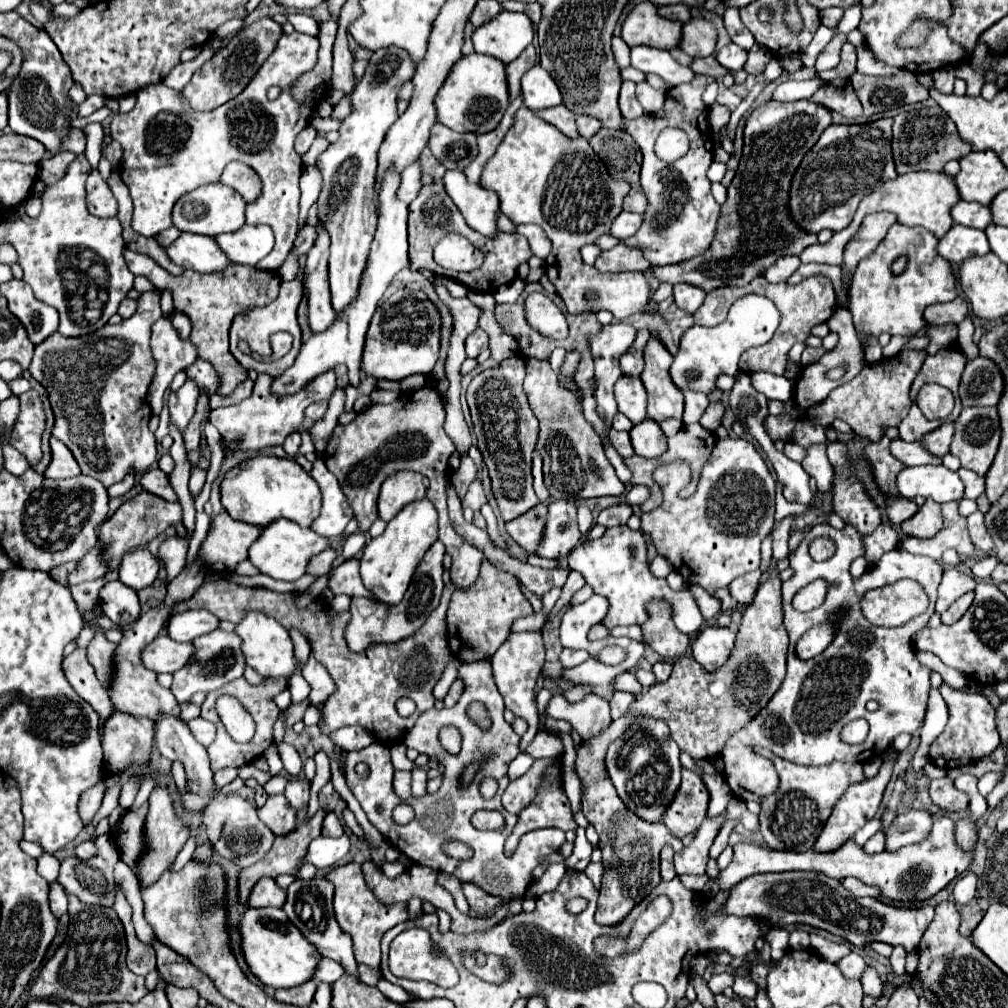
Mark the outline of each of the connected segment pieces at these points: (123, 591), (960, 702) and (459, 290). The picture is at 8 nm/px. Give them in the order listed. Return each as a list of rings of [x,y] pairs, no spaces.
[[[119,579],[107,581],[99,591],[101,611],[119,627],[133,623],[139,617],[139,597],[137,591],[125,587]]]
[[[941,683],[939,687],[945,703],[949,705],[949,723],[945,731],[935,739],[933,747],[929,749],[929,759],[937,767],[949,771],[955,767],[963,767],[969,763],[975,763],[977,759],[983,759],[991,755],[999,745],[999,735],[995,729],[995,709],[981,693],[967,693],[959,689],[951,689],[947,683]]]
[[[441,277],[439,285],[445,285],[447,291],[449,291],[453,297],[467,297],[467,291],[469,291],[465,285],[461,285],[461,283],[457,283],[457,281],[451,281],[451,279],[445,279],[445,277]]]

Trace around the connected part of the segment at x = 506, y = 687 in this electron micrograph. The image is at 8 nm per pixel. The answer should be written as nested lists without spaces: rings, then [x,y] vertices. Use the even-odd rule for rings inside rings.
[[[542,630],[537,633],[513,633],[509,635],[509,639],[497,649],[497,653],[491,659],[493,665],[493,677],[495,677],[495,685],[505,701],[505,707],[509,711],[515,713],[515,717],[521,717],[527,721],[529,729],[527,735],[523,737],[521,747],[527,747],[533,739],[533,735],[539,731],[539,709],[537,709],[537,697],[535,697],[535,685],[537,685],[537,677],[543,671],[543,663],[545,663],[545,649],[543,649]]]

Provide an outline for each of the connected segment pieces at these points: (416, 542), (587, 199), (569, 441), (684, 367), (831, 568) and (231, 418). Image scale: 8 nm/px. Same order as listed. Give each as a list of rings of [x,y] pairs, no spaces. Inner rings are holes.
[[[423,497],[419,501],[405,505],[387,523],[385,533],[371,539],[363,549],[361,579],[365,589],[369,589],[381,601],[397,605],[407,591],[415,567],[419,565],[419,561],[423,559],[425,551],[431,547],[433,541],[437,541],[437,509],[433,507],[433,503],[427,497]]]
[[[525,105],[515,113],[513,125],[507,131],[505,139],[497,147],[495,155],[485,163],[483,173],[481,173],[481,187],[491,189],[499,195],[501,201],[501,211],[515,223],[535,223],[543,227],[547,237],[553,243],[551,253],[557,257],[557,260],[547,258],[546,275],[557,287],[557,293],[563,297],[567,311],[569,313],[583,313],[589,303],[585,303],[585,291],[597,291],[597,311],[607,309],[613,313],[615,319],[627,319],[633,313],[639,311],[657,311],[655,301],[649,295],[649,283],[643,273],[637,275],[619,275],[619,273],[601,273],[591,265],[585,265],[581,261],[579,249],[587,243],[593,243],[599,235],[609,233],[609,227],[613,219],[621,213],[621,203],[623,195],[629,191],[629,185],[625,181],[613,181],[603,165],[603,161],[595,155],[591,149],[589,141],[583,137],[569,139],[557,131],[557,127],[545,123],[541,117],[537,117],[531,109]]]
[[[529,359],[525,363],[525,393],[535,417],[539,419],[539,439],[535,451],[543,459],[543,479],[551,497],[577,501],[625,493],[625,485],[619,481],[615,467],[609,463],[599,435],[583,417],[581,399],[559,387],[549,361]]]
[[[743,295],[737,303],[729,309],[727,319],[721,325],[711,329],[693,325],[689,327],[679,343],[679,351],[673,359],[669,369],[673,383],[679,389],[693,389],[705,395],[711,395],[715,389],[715,381],[719,375],[737,375],[739,373],[739,357],[749,347],[765,345],[779,327],[779,311],[767,297],[761,295]],[[749,301],[749,303],[741,303]]]
[[[815,525],[805,535],[799,549],[791,555],[791,569],[795,573],[789,581],[783,583],[783,613],[785,613],[785,627],[791,639],[787,655],[787,677],[779,687],[779,691],[769,699],[769,703],[741,731],[733,733],[733,737],[727,739],[721,751],[721,759],[725,761],[725,771],[723,771],[725,779],[733,789],[733,793],[743,801],[759,801],[761,797],[774,793],[779,785],[779,777],[775,773],[773,763],[759,753],[755,753],[755,745],[771,749],[779,757],[797,765],[827,765],[831,761],[865,763],[871,757],[875,759],[883,755],[899,733],[915,733],[923,723],[927,693],[931,687],[929,669],[915,659],[911,635],[925,629],[929,617],[935,611],[933,607],[943,569],[937,561],[929,557],[923,555],[919,557],[903,549],[893,549],[881,557],[879,565],[869,567],[867,569],[869,573],[863,573],[859,579],[853,579],[849,573],[849,565],[859,555],[863,555],[861,533],[857,533],[855,529],[839,531],[833,529],[831,525]],[[821,535],[834,541],[837,547],[835,554],[827,561],[815,561],[809,555],[809,543]],[[819,577],[829,581],[829,595],[825,603],[809,613],[793,609],[791,605],[793,595],[801,587],[805,587],[807,583]],[[903,577],[917,581],[925,589],[925,593],[929,595],[929,609],[901,627],[869,625],[869,621],[863,619],[857,607],[857,591],[869,591],[869,587],[883,587]],[[839,611],[845,611],[845,615],[839,623],[837,629],[839,633],[835,635],[835,639],[827,645],[827,649],[821,655],[801,661],[795,653],[795,645],[801,639],[801,635],[807,633],[811,627],[829,623],[833,615]],[[869,699],[879,701],[881,709],[869,713],[865,709],[865,703]],[[861,717],[869,721],[871,727],[869,735],[861,745],[849,747],[839,739],[839,733],[843,725]]]
[[[325,371],[325,375],[317,375],[313,381],[309,381],[295,395],[275,395],[271,391],[273,381],[275,381],[273,375],[261,373],[255,381],[255,389],[253,389],[253,395],[249,399],[245,399],[237,405],[231,405],[231,407],[215,409],[213,415],[209,415],[209,421],[219,429],[221,437],[227,443],[231,443],[235,439],[241,439],[241,443],[237,443],[235,449],[253,449],[253,451],[257,451],[257,449],[267,447],[267,445],[281,445],[287,435],[291,435],[293,431],[299,429],[305,409],[313,401],[329,399],[331,393],[335,391],[335,371]]]

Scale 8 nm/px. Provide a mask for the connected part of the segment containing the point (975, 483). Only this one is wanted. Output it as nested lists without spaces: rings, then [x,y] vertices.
[[[961,467],[957,473],[959,473],[959,477],[961,477],[963,485],[965,485],[965,493],[963,493],[963,497],[977,499],[977,497],[985,491],[985,479],[983,479],[983,477],[979,477],[979,475],[975,475],[973,471],[963,469],[963,467]]]

